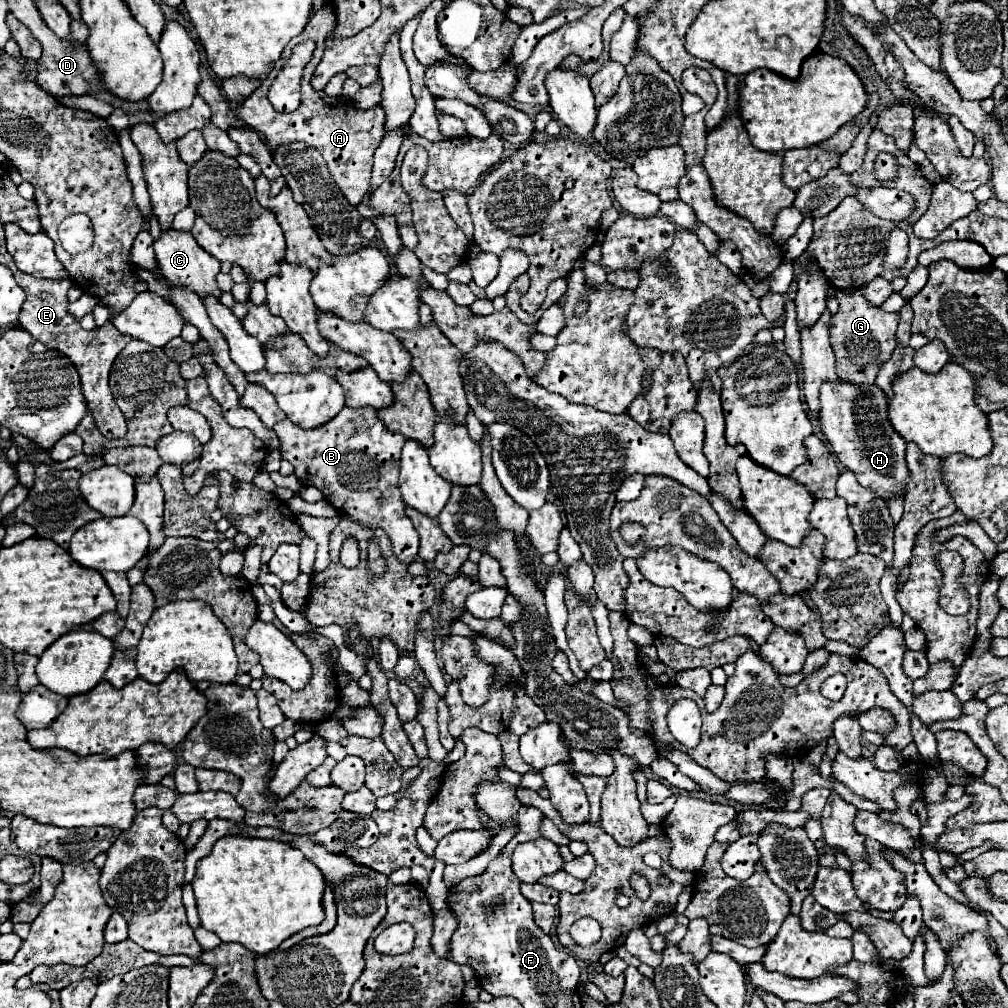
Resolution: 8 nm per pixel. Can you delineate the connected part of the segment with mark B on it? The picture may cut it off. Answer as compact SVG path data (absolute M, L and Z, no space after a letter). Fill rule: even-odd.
M345 407L329 423L305 431L295 427L289 419L279 421L273 427L281 443L281 455L295 467L295 475L303 485L321 489L325 499L345 517L351 517L363 525L381 527L391 543L393 553L403 563L411 563L418 557L419 535L405 515L405 503L399 495L399 487L391 487L391 437L403 437L391 433L371 407L351 409Z

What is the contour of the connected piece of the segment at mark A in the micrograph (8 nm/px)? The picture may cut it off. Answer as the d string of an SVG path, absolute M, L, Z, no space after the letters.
M325 5L317 15L313 15L307 23L307 27L303 29L303 35L297 37L297 41L303 39L313 39L317 43L317 49L313 53L313 59L307 63L305 71L303 71L303 79L301 79L301 105L293 111L293 113L279 113L273 109L273 105L267 101L267 89L273 83L277 71L281 69L281 65L277 63L275 69L271 71L271 75L267 75L261 83L261 87L241 103L239 107L239 117L245 121L247 127L255 129L257 133L263 133L263 137L267 139L269 147L277 147L277 145L285 145L285 143L293 143L293 141L303 141L311 147L315 147L323 159L327 161L329 173L335 179L337 187L343 191L343 195L347 197L347 201L351 205L359 205L361 199L367 195L369 191L369 183L371 183L371 167L373 167L373 153L379 147L385 129L385 113L381 111L381 107L373 107L369 111L359 111L353 107L353 103L349 99L343 97L329 97L325 93L317 93L311 87L311 75L321 59L321 47L325 47L325 39L327 35L335 29L335 11Z

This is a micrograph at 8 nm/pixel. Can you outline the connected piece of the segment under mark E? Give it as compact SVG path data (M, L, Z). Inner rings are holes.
M23 275L27 279L21 281L27 293L27 299L21 307L19 313L19 325L21 329L25 329L27 333L31 333L33 339L41 341L45 347L49 349L57 349L61 351L65 357L71 359L71 363L75 365L79 377L81 377L81 393L87 401L87 407L95 419L97 429L111 439L119 439L125 435L127 431L127 423L123 419L123 413L117 409L117 403L111 395L109 389L109 371L111 365L115 361L115 357L121 353L121 349L131 341L127 335L121 335L113 323L105 323L99 329L93 331L85 331L81 329L79 321L67 313L67 291L71 287L69 281L59 281L59 279L33 279L31 275Z

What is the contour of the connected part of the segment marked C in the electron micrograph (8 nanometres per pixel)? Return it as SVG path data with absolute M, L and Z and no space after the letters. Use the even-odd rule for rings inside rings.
M169 229L165 233L161 233L161 239L155 241L155 255L157 255L157 265L159 265L159 273L175 287L191 287L191 291L195 291L201 299L205 295L213 295L215 299L221 299L221 289L215 283L215 277L219 273L219 261L213 255L207 255L207 251L203 251L191 233L183 233L183 231L175 231Z

